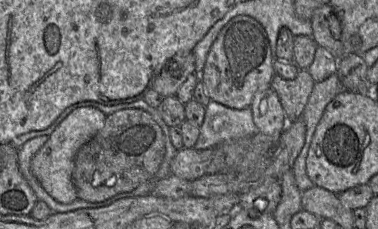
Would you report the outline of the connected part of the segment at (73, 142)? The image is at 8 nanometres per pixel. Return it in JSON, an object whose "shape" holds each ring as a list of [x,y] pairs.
{"shape":[[[81,107],[67,115],[48,136],[45,144],[31,160],[31,171],[44,190],[59,203],[68,204],[77,198],[72,183],[74,158],[78,150],[104,126],[106,115],[94,107]]]}

